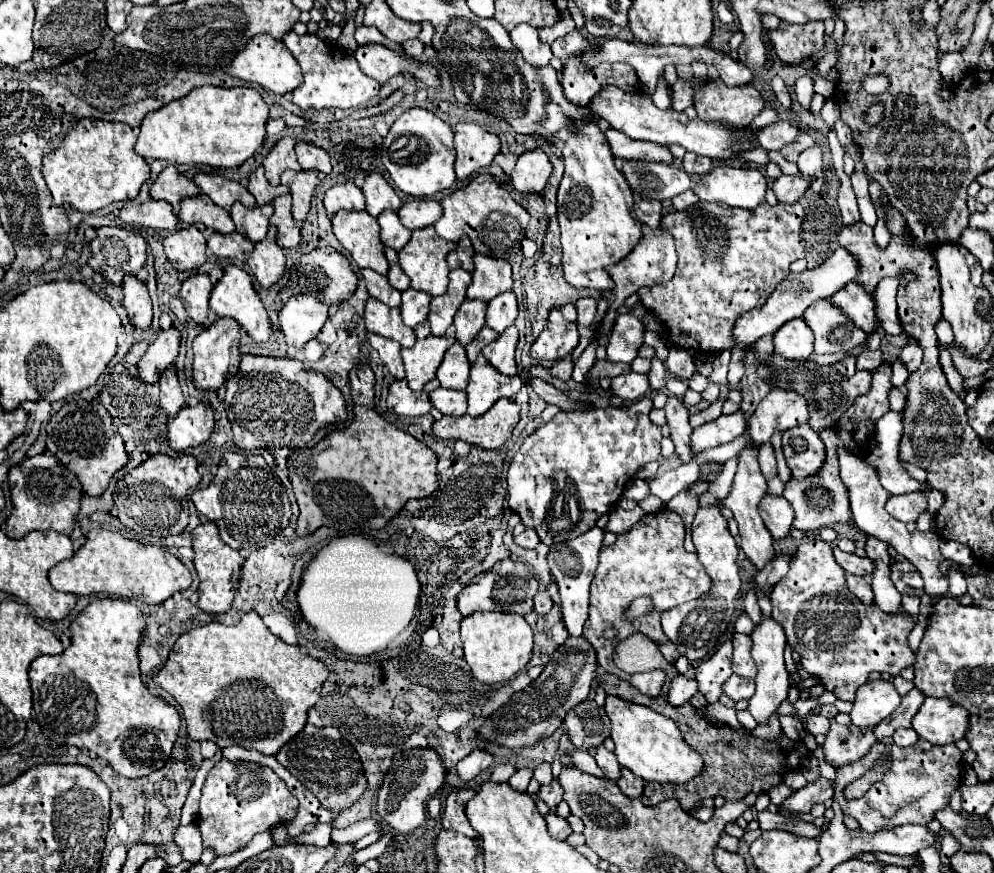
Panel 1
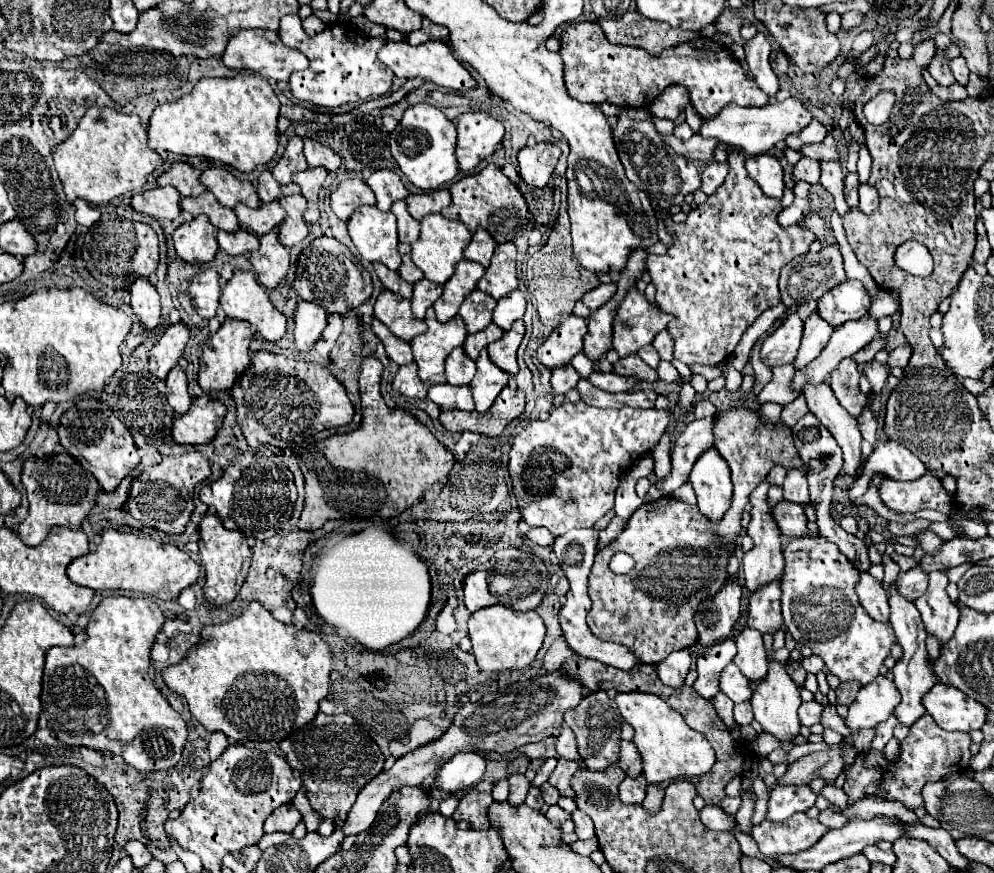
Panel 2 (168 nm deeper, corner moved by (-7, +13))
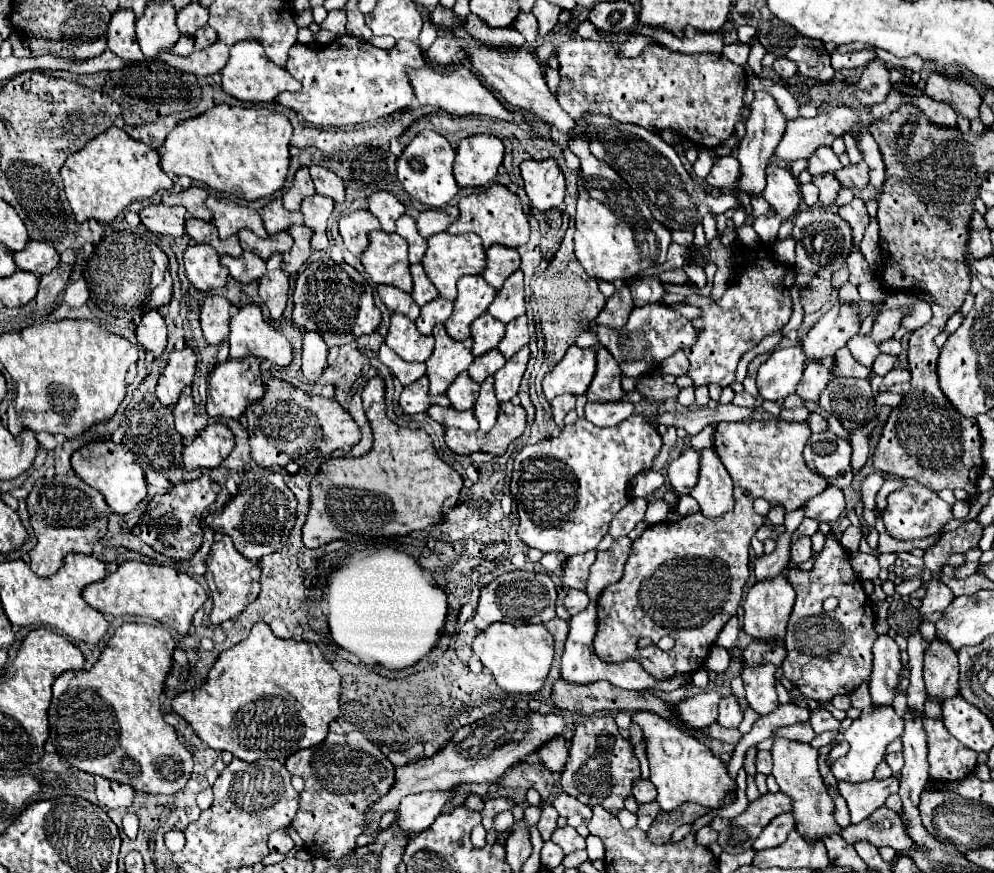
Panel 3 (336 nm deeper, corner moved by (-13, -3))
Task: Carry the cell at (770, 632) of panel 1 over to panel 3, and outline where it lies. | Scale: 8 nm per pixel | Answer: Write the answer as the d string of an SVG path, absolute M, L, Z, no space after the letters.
M775 738L773 740L773 776L779 788L793 798L793 814L797 820L797 830L809 840L819 840L827 832L839 832L841 828L833 820L833 802L827 794L823 778L817 770L819 752L811 744L801 744L797 740Z

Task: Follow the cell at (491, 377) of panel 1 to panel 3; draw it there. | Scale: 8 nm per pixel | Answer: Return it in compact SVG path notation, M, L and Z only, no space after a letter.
M493 376L481 384L481 392L479 392L479 398L473 406L473 412L479 420L481 432L489 432L495 426L495 420L499 414L499 402L497 402L495 388L493 388Z

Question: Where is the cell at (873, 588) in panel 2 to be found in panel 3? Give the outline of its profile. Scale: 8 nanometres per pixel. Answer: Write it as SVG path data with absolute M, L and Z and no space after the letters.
M881 634L873 646L873 674L869 682L873 706L893 702L901 668L903 666L895 640L889 634Z

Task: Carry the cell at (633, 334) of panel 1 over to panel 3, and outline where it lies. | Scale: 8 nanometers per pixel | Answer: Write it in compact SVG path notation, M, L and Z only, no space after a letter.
M647 304L641 308L633 308L627 324L619 330L609 326L591 326L591 328L597 334L599 344L605 346L613 354L613 358L619 362L621 372L631 378L639 378L651 372L665 358L669 358L677 350L691 346L697 340L697 332L693 324L685 316L681 316L677 310L665 304Z

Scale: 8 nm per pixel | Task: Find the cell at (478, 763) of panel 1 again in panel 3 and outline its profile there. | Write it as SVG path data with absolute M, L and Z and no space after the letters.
M457 788L445 792L421 792L411 794L401 800L397 822L411 836L429 828L433 820L443 812L445 804L449 804L457 796Z

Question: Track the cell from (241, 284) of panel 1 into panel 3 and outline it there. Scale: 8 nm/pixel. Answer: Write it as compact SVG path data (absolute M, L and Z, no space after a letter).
M245 304L231 316L229 346L231 358L257 356L279 368L291 364L289 340L265 320L259 304Z

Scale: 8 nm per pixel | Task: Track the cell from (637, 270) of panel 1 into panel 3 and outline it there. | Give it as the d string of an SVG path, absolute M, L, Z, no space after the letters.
M605 348L597 350L597 372L591 380L587 400L591 402L607 402L607 400L621 400L623 388L621 388L621 370L617 368L617 362Z

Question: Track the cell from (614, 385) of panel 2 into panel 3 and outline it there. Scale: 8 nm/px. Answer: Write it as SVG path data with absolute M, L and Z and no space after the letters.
M619 400L617 404L597 404L587 402L585 418L599 428L617 426L619 422L627 420L633 414L633 404L629 400Z

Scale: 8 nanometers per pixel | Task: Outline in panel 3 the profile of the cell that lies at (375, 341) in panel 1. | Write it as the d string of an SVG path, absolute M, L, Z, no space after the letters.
M381 344L379 360L395 374L395 378L397 378L403 386L413 384L415 380L419 380L419 378L425 374L425 364L401 360L401 356L397 356L387 344Z

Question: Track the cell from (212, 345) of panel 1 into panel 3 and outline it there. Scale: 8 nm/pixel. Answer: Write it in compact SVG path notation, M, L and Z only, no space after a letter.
M245 358L245 360L227 360L215 366L209 378L209 394L207 396L207 414L209 416L227 416L239 418L245 408L263 396L263 380L259 374L259 360Z

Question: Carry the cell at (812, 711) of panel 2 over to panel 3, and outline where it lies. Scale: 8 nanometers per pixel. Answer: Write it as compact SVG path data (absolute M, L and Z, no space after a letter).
M801 722L801 724L793 724L793 726L787 726L787 728L777 728L773 738L789 738L789 740L799 740L799 742L811 742L817 734L815 730L811 728L809 722Z

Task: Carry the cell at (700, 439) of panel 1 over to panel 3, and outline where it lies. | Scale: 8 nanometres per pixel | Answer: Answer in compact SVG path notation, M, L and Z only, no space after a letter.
M693 448L683 450L683 454L669 464L667 480L675 490L675 494L685 496L691 492L691 488L697 484L699 464L701 464L701 454L699 450L693 450Z

